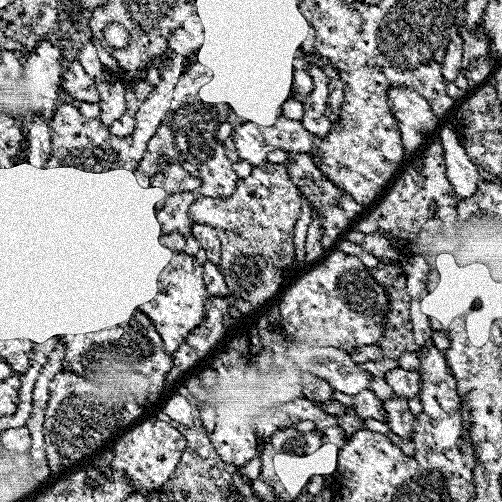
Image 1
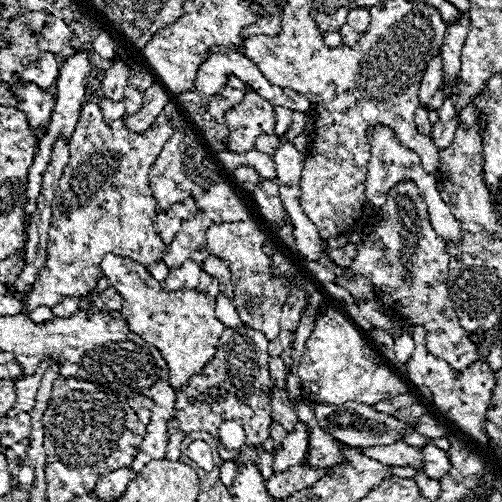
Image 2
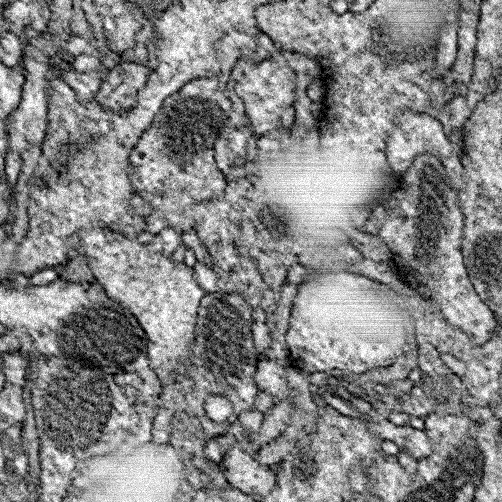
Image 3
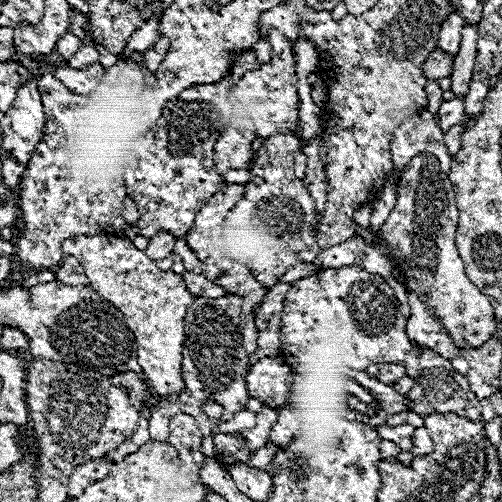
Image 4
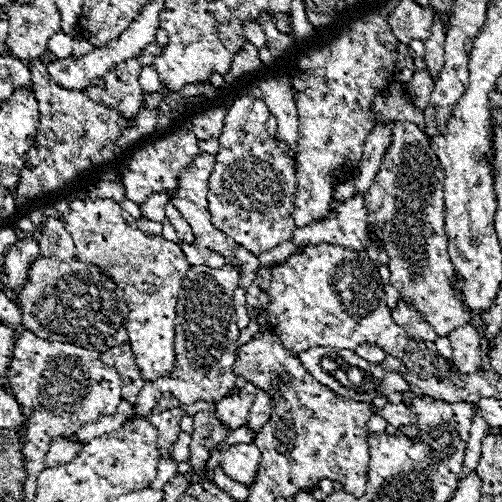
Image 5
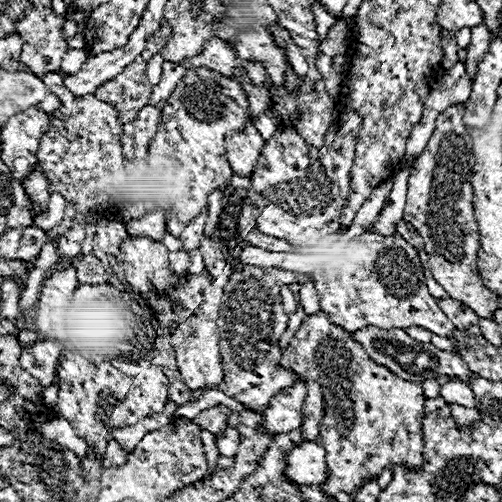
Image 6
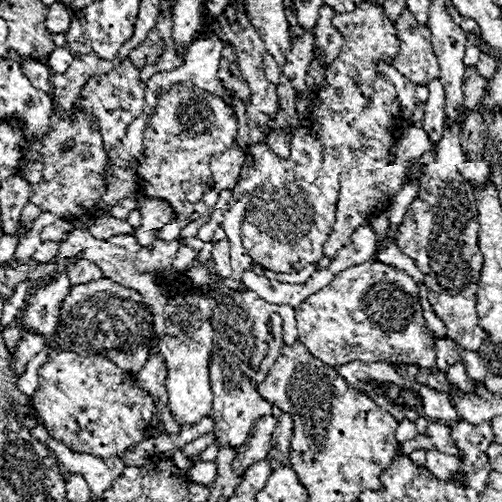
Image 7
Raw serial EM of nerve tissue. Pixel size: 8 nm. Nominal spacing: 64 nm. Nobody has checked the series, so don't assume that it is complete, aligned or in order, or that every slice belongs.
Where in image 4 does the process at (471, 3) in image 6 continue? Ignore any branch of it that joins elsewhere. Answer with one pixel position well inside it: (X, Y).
(438, 67)

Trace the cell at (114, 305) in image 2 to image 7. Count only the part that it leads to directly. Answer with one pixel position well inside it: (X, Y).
(82, 272)

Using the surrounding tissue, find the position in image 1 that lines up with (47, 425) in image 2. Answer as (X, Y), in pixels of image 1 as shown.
(47, 433)

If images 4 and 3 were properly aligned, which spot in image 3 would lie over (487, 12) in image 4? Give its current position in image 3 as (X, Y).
(484, 12)

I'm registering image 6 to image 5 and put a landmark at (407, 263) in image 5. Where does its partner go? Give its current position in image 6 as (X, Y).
(442, 248)

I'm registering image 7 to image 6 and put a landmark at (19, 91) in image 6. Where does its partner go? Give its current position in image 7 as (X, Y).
(6, 85)

